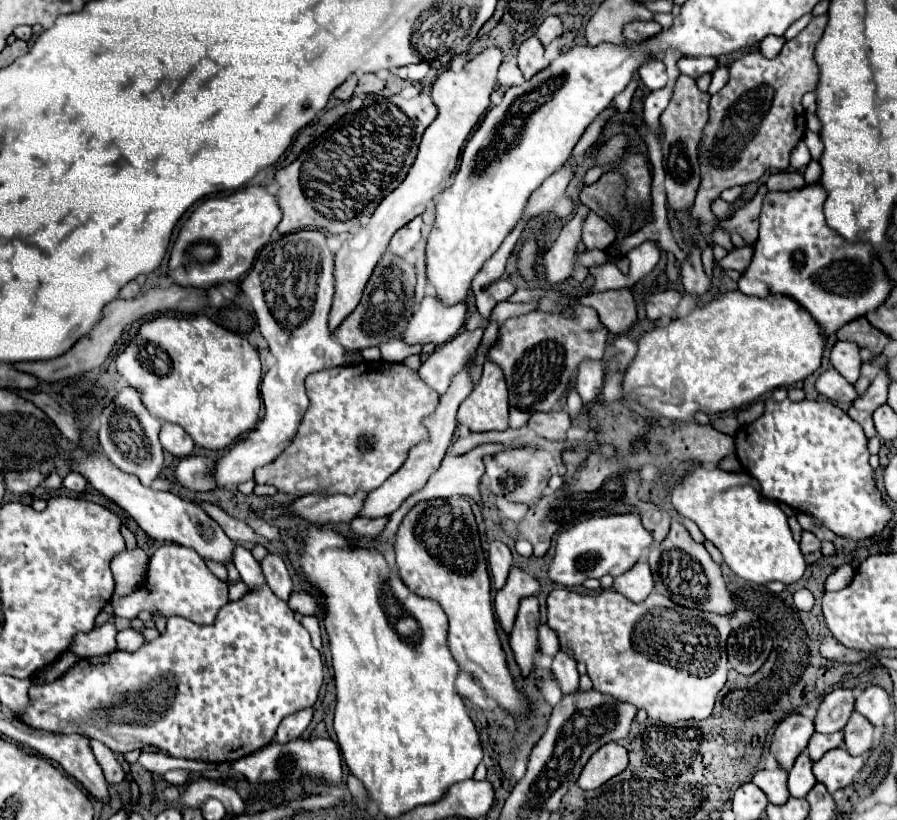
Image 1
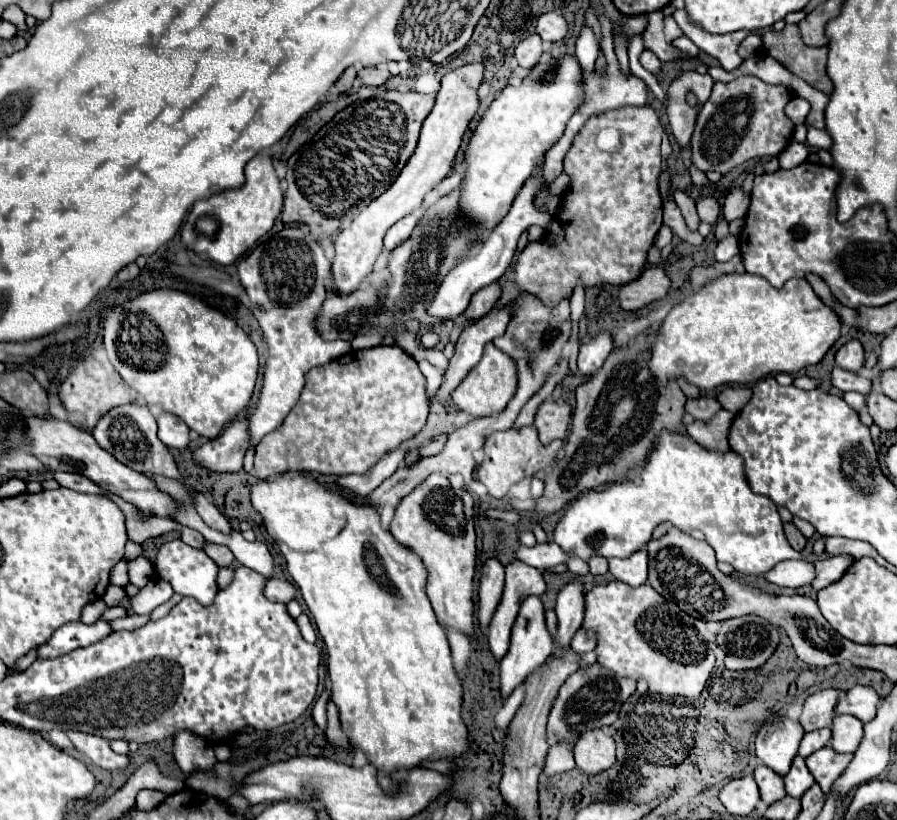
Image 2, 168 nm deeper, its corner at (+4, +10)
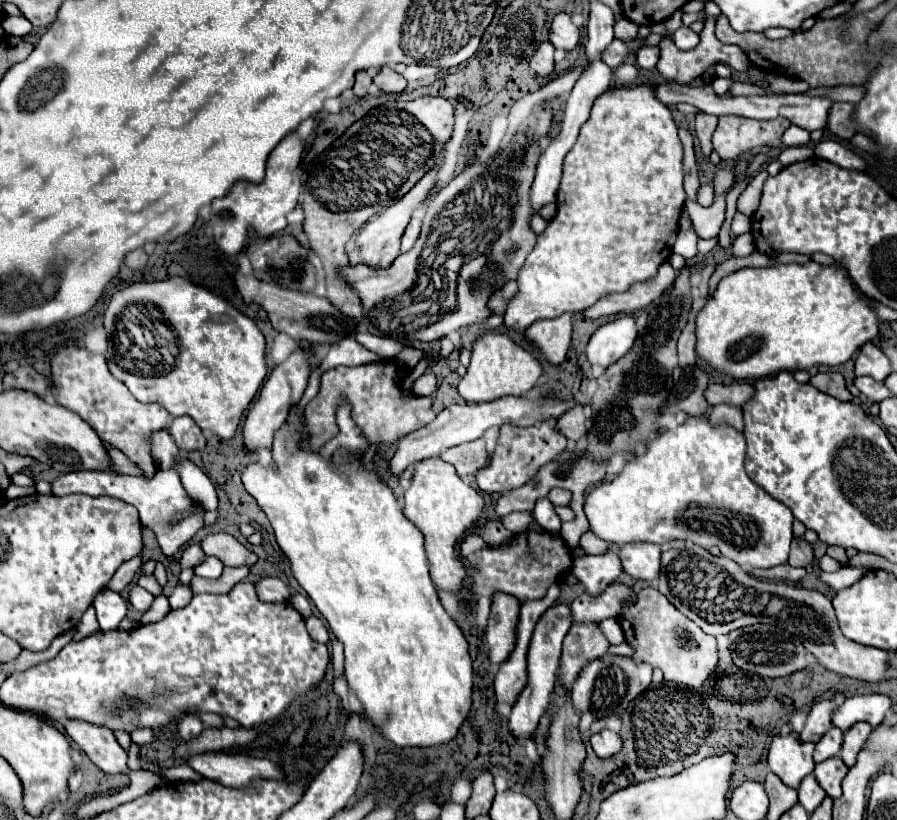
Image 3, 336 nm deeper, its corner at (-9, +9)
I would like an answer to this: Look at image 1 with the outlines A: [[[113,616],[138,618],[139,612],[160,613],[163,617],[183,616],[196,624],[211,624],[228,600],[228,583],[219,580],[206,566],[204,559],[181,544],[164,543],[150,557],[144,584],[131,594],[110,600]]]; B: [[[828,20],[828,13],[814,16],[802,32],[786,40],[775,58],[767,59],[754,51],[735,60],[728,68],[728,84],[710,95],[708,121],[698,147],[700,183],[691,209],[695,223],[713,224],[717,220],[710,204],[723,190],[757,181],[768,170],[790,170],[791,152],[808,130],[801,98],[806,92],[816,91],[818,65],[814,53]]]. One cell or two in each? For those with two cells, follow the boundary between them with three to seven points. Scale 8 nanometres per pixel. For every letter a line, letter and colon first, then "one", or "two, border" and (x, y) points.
A: one
B: one

